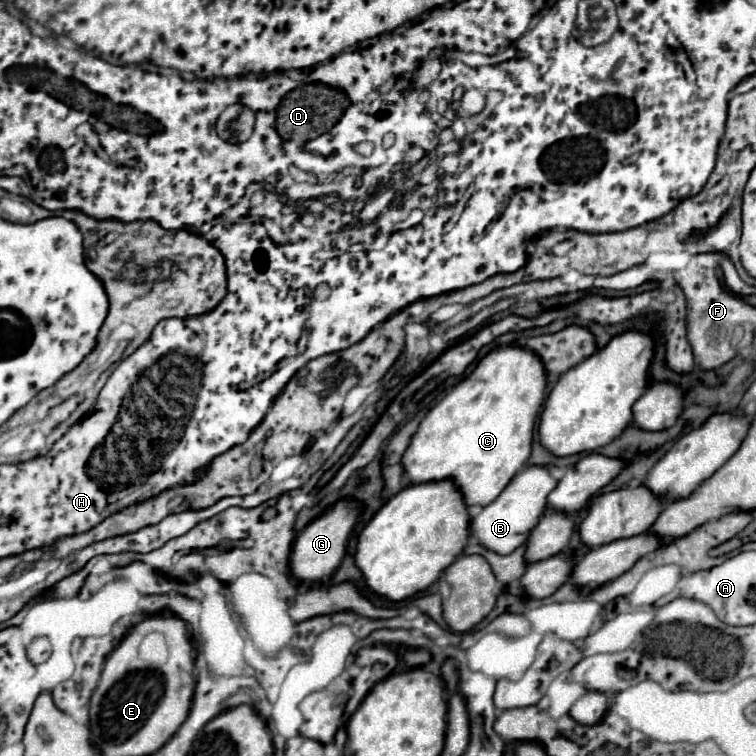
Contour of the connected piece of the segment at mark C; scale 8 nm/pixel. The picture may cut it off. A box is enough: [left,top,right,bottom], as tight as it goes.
[402,346,546,506]

